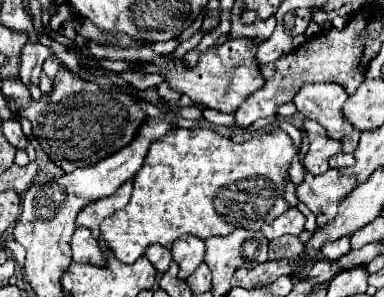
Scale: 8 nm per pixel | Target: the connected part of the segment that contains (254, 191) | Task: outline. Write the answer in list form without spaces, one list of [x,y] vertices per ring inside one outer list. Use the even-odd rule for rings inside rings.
[[[179,128],[175,134],[167,134],[167,138],[159,138],[155,146],[151,146],[147,154],[147,162],[133,178],[133,194],[129,204],[103,222],[101,234],[105,244],[113,250],[115,258],[133,264],[149,244],[161,244],[171,248],[173,242],[183,234],[195,234],[203,240],[211,236],[231,234],[235,228],[261,230],[265,224],[279,218],[287,208],[287,200],[283,198],[283,190],[289,178],[289,166],[297,156],[297,148],[287,132],[273,130],[261,136],[253,136],[247,142],[233,144],[231,138],[225,138],[207,128],[185,130]]]

